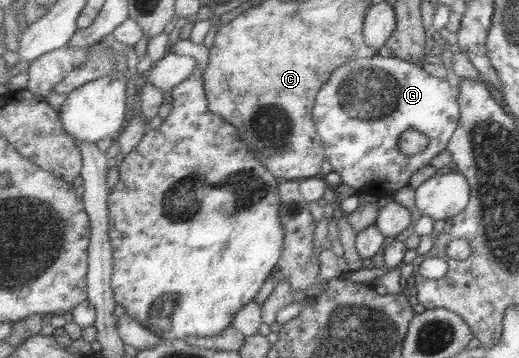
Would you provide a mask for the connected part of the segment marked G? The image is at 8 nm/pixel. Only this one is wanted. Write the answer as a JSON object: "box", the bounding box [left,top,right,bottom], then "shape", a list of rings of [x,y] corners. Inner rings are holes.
{"box":[314,54,460,199],"shape":[[[378,54],[356,58],[334,70],[318,94],[315,108],[314,118],[333,171],[358,193],[379,199],[408,186],[416,170],[447,148],[460,124],[459,100],[446,79],[435,78],[412,62]],[[404,130],[418,130],[428,136],[426,149],[414,156],[402,156],[398,138]]]}

